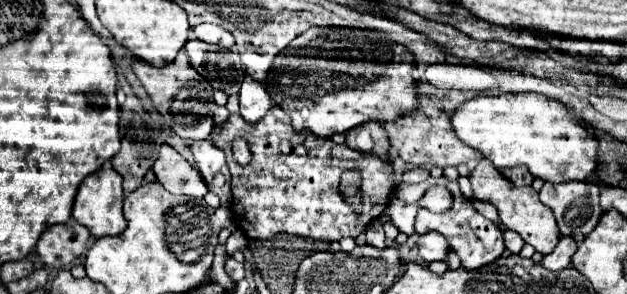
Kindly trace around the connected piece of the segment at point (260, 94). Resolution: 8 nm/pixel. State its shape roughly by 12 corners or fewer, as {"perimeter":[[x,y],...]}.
{"perimeter":[[261,83],[241,85],[241,117],[255,125],[273,107]]}

